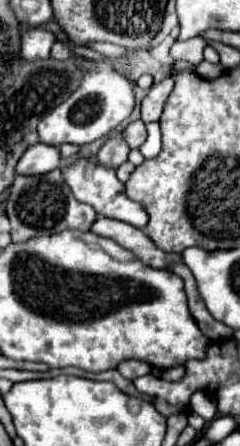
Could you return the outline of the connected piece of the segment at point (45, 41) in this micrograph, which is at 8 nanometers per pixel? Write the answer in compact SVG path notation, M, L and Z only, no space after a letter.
M36 27L22 33L22 57L24 59L46 59L50 57L50 49L56 43L56 35L48 29Z

